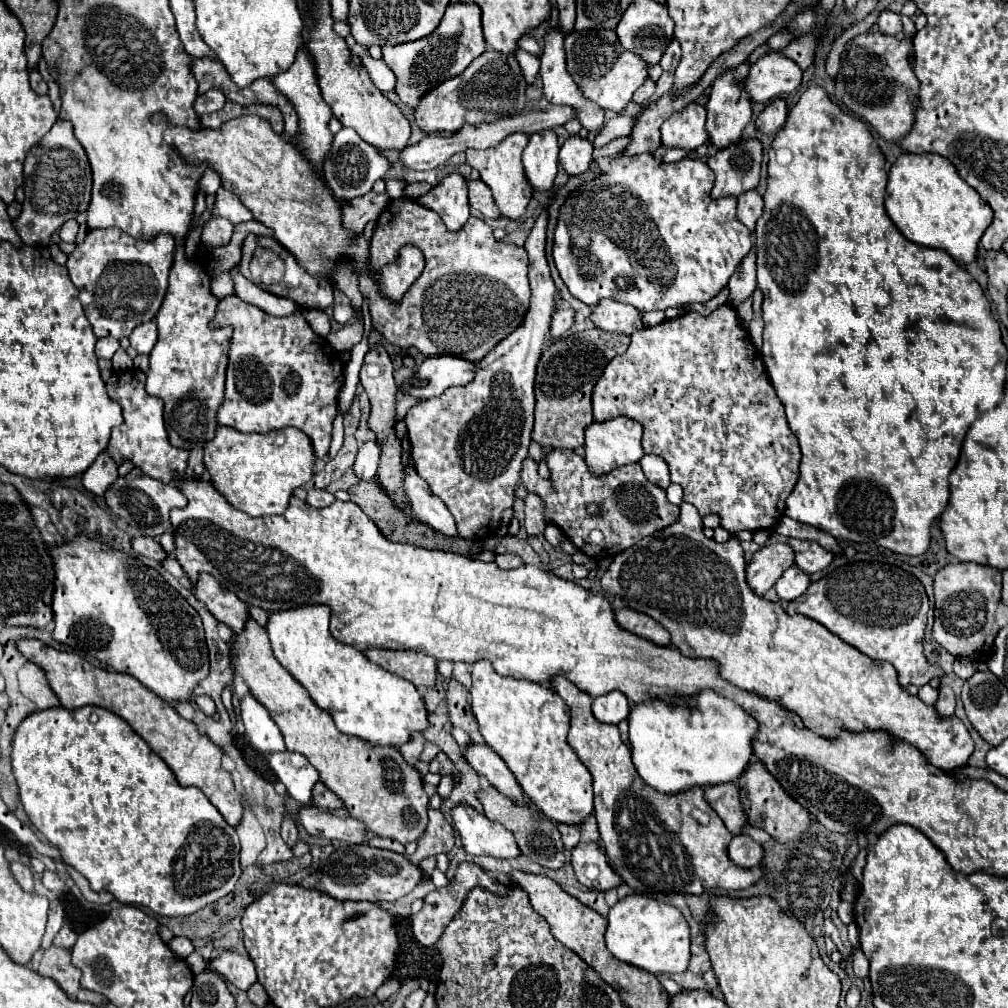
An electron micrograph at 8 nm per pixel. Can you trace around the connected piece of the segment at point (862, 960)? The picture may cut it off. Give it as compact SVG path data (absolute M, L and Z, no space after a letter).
M852 950L850 958L852 958L852 970L854 970L854 974L856 974L858 978L866 980L866 978L868 978L868 960L866 960L866 956L862 954L862 950Z

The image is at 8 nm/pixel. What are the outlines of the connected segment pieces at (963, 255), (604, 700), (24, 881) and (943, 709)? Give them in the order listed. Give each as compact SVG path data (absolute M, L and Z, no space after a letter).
M902 154L890 168L884 204L890 220L910 242L944 250L962 266L976 260L980 238L994 218L980 194L938 154Z
M610 692L606 696L598 696L592 702L592 712L598 722L604 724L618 724L620 720L628 718L630 704L622 692Z
M12 862L10 864L12 868L12 874L16 878L16 882L26 890L26 892L32 892L34 890L34 880L32 880L32 870L20 862Z
M940 686L940 698L936 700L934 708L938 710L940 716L952 716L956 710L956 698L954 690L950 686Z

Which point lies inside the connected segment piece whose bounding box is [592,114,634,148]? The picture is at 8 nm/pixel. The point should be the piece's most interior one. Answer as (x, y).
(619, 126)

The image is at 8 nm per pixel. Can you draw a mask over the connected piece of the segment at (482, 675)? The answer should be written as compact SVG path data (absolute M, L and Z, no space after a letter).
M474 662L472 664L472 688L470 688L470 694L472 694L472 712L480 724L480 734L484 736L486 744L506 762L506 766L512 770L512 774L516 776L518 784L522 786L524 794L532 800L532 804L536 804L548 818L556 820L556 822L564 822L564 824L582 824L584 818L594 810L594 804L592 804L592 776L588 772L588 768L580 762L580 758L574 754L574 750L568 746L566 742L566 736L568 736L568 726L570 726L570 708L566 706L566 702L562 702L562 698L552 690L552 688L542 688L540 684L534 684L534 682L514 682L512 678L502 678L500 674L494 672L492 666L484 666L484 662Z

